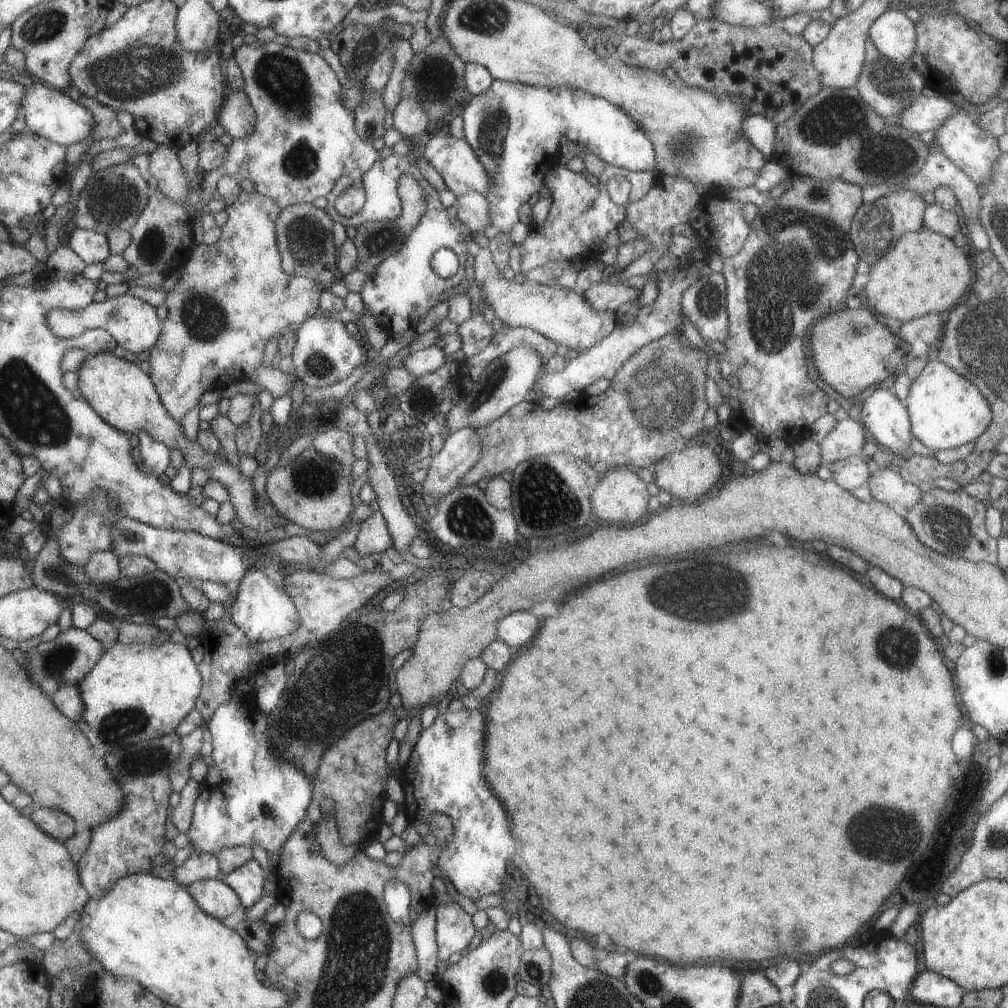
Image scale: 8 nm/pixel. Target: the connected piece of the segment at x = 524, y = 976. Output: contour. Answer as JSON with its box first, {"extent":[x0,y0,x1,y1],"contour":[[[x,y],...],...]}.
{"extent":[519,946,550,988],"contour":[[[542,946],[524,950],[519,958],[519,978],[538,988],[547,986],[550,977],[550,956]]]}

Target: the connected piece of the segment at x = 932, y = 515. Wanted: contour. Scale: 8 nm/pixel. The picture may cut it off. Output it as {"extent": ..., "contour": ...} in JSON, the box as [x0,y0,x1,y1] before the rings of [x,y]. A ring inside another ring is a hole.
{"extent":[900,488,996,564],"contour":[[[932,488],[921,492],[921,498],[919,502],[915,502],[915,506],[900,513],[919,542],[929,546],[931,550],[937,550],[949,558],[957,556],[968,561],[996,564],[996,539],[987,534],[983,524],[985,509],[981,501],[959,489],[949,491]]]}

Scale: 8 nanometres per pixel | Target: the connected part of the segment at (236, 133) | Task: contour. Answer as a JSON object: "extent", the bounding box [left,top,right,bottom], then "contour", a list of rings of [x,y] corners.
{"extent":[215,89,258,139],"contour":[[[246,89],[232,90],[223,103],[215,124],[221,125],[233,139],[247,138],[258,125],[257,120],[256,110]]]}

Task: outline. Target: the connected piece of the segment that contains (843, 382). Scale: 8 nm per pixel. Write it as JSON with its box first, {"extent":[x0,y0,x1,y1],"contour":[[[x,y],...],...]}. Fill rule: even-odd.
{"extent":[808,305,896,398],"contour":[[[865,305],[857,307],[857,310],[837,310],[827,316],[823,316],[815,326],[811,326],[808,338],[809,356],[813,361],[813,367],[817,370],[819,378],[831,386],[837,394],[843,398],[855,396],[865,388],[870,388],[873,384],[879,384],[881,380],[887,378],[894,369],[889,364],[889,357],[896,352],[895,338],[889,332],[887,326],[879,324],[871,310],[865,310]]]}

